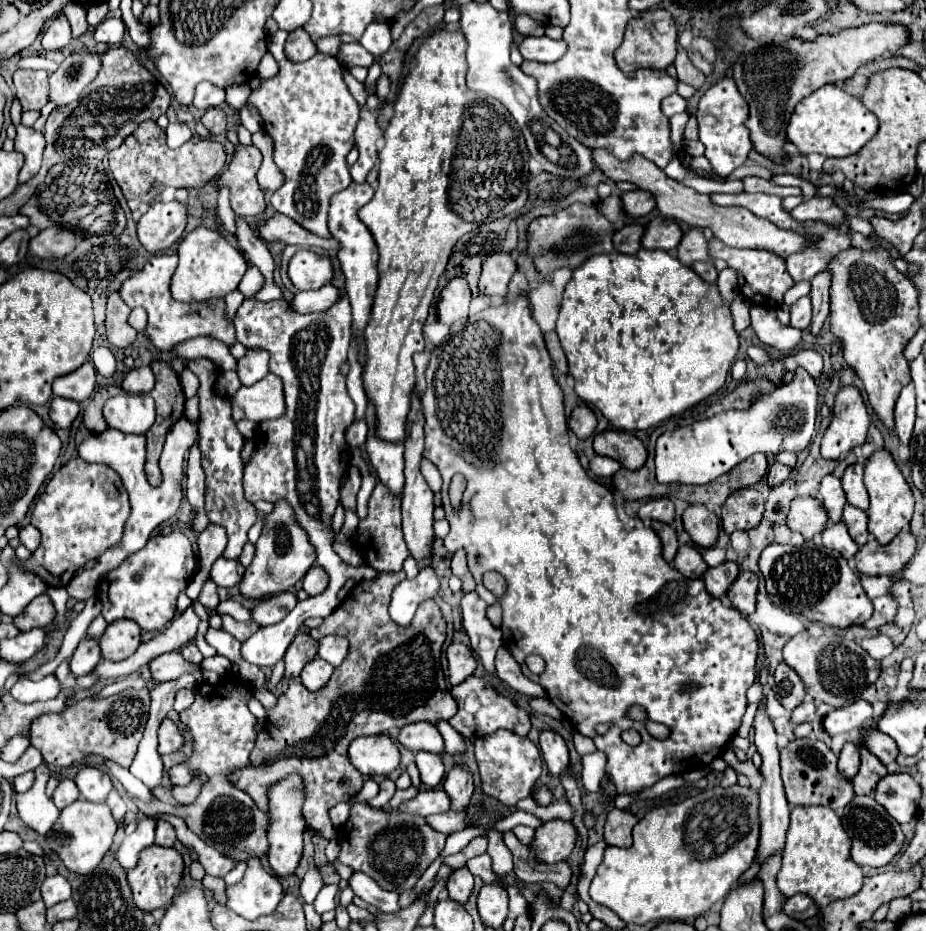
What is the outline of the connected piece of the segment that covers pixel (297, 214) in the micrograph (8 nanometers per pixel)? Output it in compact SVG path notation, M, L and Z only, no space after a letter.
M276 31L268 39L268 53L274 55L280 71L270 79L262 79L260 87L254 89L248 99L248 103L260 111L264 131L274 139L272 157L284 175L284 183L272 193L270 205L312 235L330 239L328 205L334 193L352 183L346 155L354 145L360 105L350 95L340 73L342 65L336 57L318 53L304 63L290 63L284 57L284 39L284 31Z

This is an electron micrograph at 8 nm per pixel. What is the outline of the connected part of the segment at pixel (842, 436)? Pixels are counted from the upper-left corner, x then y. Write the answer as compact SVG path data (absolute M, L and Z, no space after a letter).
M854 385L842 387L836 393L832 413L832 421L820 443L824 459L840 459L850 449L862 445L870 425L866 405Z

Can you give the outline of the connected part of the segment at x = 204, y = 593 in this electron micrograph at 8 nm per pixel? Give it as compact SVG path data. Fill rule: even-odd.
M206 579L204 587L202 587L202 591L200 591L200 597L198 597L198 601L200 601L206 609L214 609L214 611L216 611L218 603L220 603L216 589L218 589L216 583L214 583L212 579Z

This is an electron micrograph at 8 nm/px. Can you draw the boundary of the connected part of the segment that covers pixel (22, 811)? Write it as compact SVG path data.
M40 765L36 767L34 771L36 779L34 779L34 785L16 797L16 803L18 803L18 815L20 819L30 827L34 829L36 833L42 833L46 835L48 831L52 831L52 825L58 821L60 817L60 809L52 803L52 799L46 797L44 789L46 789L46 781L50 777L50 771L46 765Z

